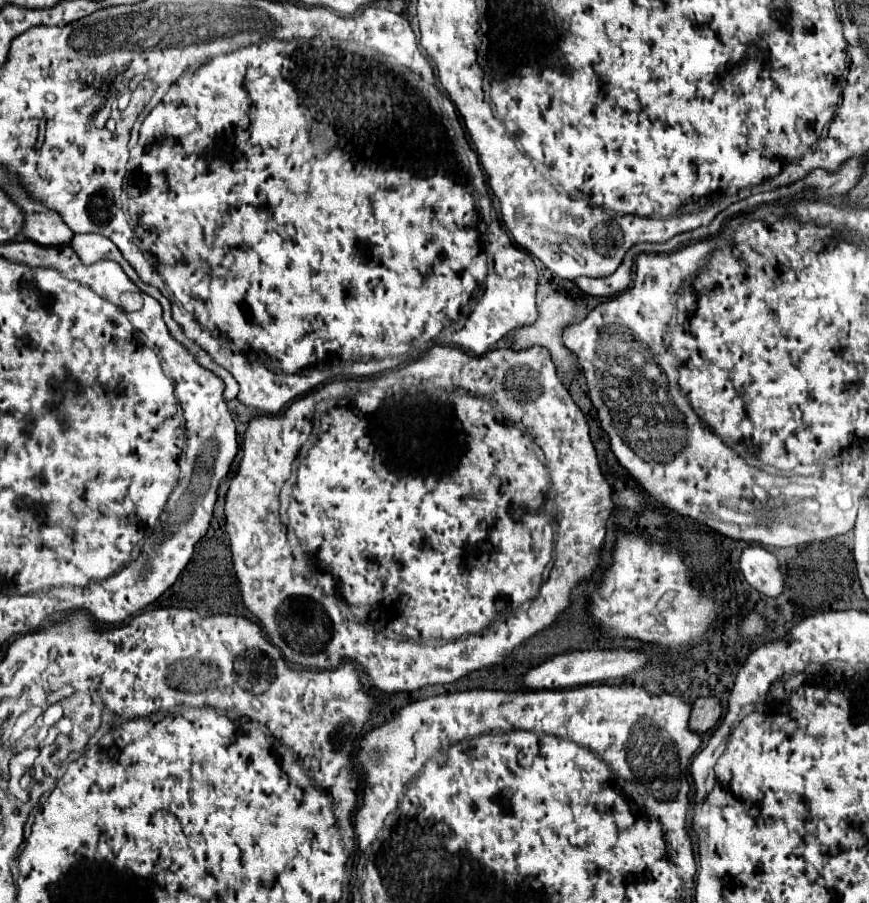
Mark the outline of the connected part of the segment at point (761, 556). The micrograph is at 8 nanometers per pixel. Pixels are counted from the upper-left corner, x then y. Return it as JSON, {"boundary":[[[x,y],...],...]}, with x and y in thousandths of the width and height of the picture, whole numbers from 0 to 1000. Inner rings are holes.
{"boundary":[[[862,604],[855,608],[853,615],[853,632],[860,641],[860,646],[883,659],[883,661],[896,661],[901,657],[903,637],[892,619],[890,612],[873,604]]]}

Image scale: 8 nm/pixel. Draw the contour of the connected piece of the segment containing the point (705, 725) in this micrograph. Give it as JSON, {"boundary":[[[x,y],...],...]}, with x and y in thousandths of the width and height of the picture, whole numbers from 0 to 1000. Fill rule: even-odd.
{"boundary":[[[804,772],[797,779],[793,805],[802,812],[816,810],[830,794],[830,776],[825,772]]]}

